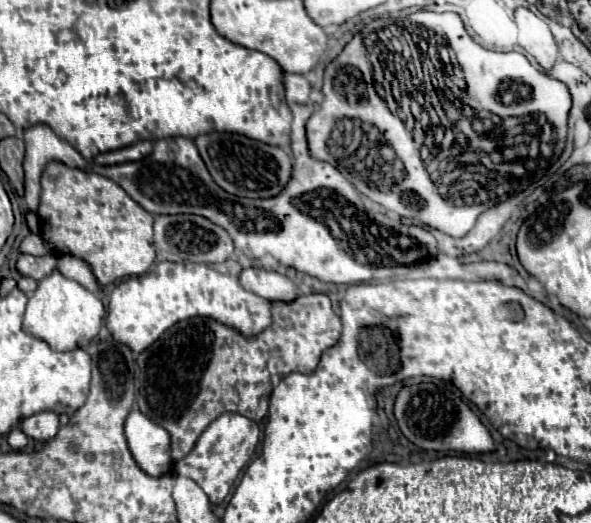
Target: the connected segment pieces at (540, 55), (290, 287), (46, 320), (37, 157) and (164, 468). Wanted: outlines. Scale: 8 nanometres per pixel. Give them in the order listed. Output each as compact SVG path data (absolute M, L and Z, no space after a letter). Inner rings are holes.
M516 8L516 10L520 10L518 14L514 14L514 22L520 30L518 44L526 46L532 44L534 48L524 48L524 50L532 54L544 70L550 70L550 66L556 62L556 44L548 24L536 14L526 14L530 12L528 8Z
M246 268L240 274L240 282L242 286L246 286L246 290L270 300L270 302L292 302L300 296L298 286L278 274L278 272L268 272L262 268Z
M54 270L38 282L36 292L28 298L26 312L22 318L22 330L34 338L44 340L52 350L66 352L88 346L88 342L100 332L102 320L104 306L98 300L98 296Z
M46 124L30 126L26 132L26 204L32 212L38 208L40 198L40 176L50 160L60 160L64 164L88 170L88 160L84 160L68 142L60 140L56 132Z
M132 410L124 422L124 436L132 458L148 476L164 476L172 470L170 434L140 410Z

